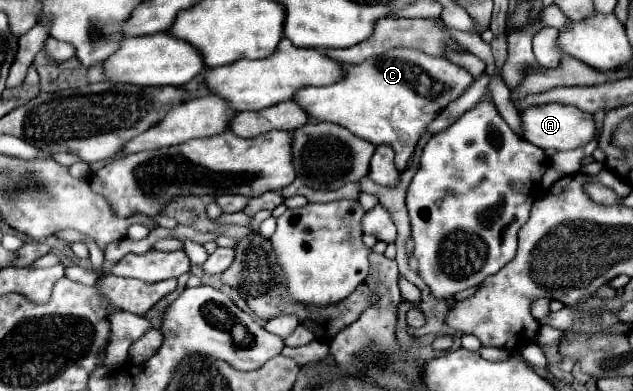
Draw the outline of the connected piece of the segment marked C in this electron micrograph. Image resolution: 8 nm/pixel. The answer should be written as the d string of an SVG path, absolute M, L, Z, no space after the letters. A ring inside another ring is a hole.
M396 47L378 57L368 57L360 65L344 63L340 81L326 87L302 87L292 99L316 121L342 125L356 137L368 139L374 145L392 145L396 169L402 173L426 125L440 109L458 99L472 81L474 77L464 67L444 57L430 57L416 49Z

